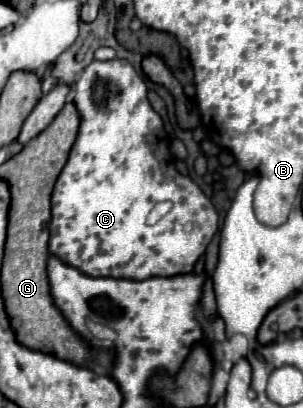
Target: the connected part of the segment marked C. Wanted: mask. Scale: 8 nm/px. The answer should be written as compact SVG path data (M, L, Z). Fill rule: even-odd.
M114 58L114 60L106 60L106 62L100 62L100 60L94 60L88 68L84 68L84 72L80 74L78 82L76 82L76 106L80 110L80 116L82 116L82 124L80 124L80 132L78 132L78 138L70 150L70 158L56 182L56 188L54 188L54 194L52 194L52 220L50 220L50 252L54 256L58 256L62 262L82 270L84 274L88 276L112 276L112 278L132 278L132 280L144 280L144 278L150 278L150 276L176 276L176 274L184 274L184 272L192 272L194 264L198 262L198 258L204 254L206 246L210 244L212 236L216 234L218 230L218 214L212 206L212 202L202 194L202 190L188 178L188 176L182 176L176 168L174 168L174 160L172 160L172 154L170 154L170 148L168 148L168 138L166 138L166 132L164 132L164 126L162 126L162 120L160 116L152 110L148 98L146 98L146 84L144 80L136 74L134 66L128 62L128 60L120 60L120 58ZM158 202L172 202L172 210L162 216L154 226L146 226L146 216L148 212L152 210L154 204Z

